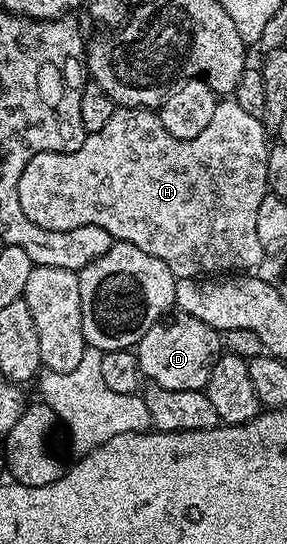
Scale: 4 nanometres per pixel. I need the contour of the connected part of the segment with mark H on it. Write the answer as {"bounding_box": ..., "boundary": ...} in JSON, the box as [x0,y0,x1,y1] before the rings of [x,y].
{"bounding_box":[19,100,269,279],"boundary":[[[234,100],[216,101],[213,120],[205,127],[201,136],[193,136],[193,140],[177,140],[177,136],[171,136],[165,130],[165,124],[161,124],[158,113],[151,108],[116,108],[113,116],[109,116],[109,124],[101,128],[101,132],[88,134],[85,144],[77,148],[77,152],[58,154],[50,150],[41,152],[25,164],[25,172],[21,172],[19,181],[19,199],[21,208],[33,224],[37,224],[46,230],[72,230],[82,226],[96,226],[105,228],[105,232],[114,241],[128,242],[143,252],[149,252],[151,256],[157,256],[169,264],[169,272],[175,274],[176,279],[202,278],[204,276],[219,276],[224,272],[251,272],[259,261],[265,258],[261,248],[261,239],[257,237],[257,208],[261,208],[261,200],[269,193],[267,185],[267,153],[269,141],[267,142],[268,127],[262,121],[249,112],[243,111],[241,104]]]}

